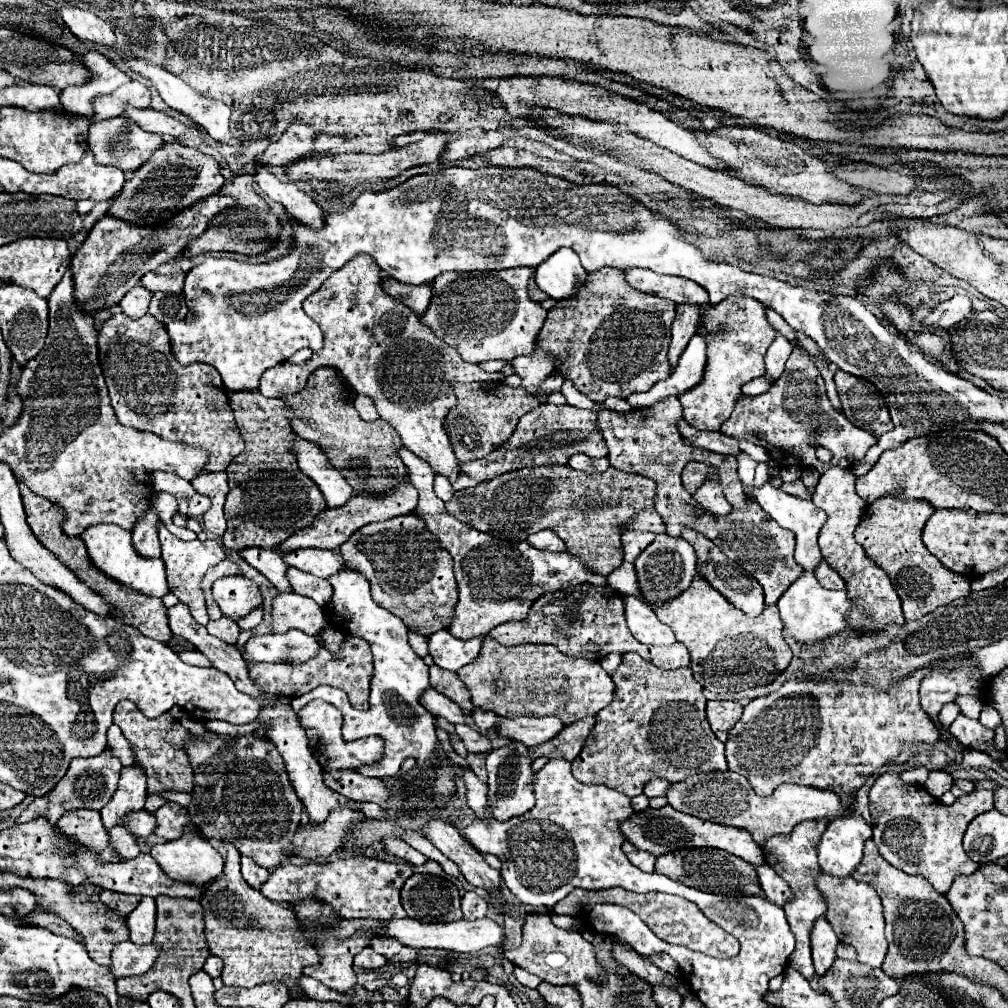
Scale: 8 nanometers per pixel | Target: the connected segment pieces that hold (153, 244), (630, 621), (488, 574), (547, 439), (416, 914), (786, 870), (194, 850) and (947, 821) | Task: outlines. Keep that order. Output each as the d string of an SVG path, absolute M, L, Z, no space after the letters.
M220 193L200 201L196 207L188 207L172 217L162 227L136 227L124 223L116 217L102 217L74 253L70 261L72 281L74 281L74 301L82 307L84 313L94 315L100 309L114 307L120 299L144 277L148 271L156 269L158 265L176 259L182 255L186 243L208 229L210 219L220 213L222 209L232 207L232 197L224 197Z
M624 595L624 615L630 633L646 645L672 645L676 643L672 629L660 623L656 613L632 595Z
M406 447L400 449L400 459L408 467L410 483L418 491L416 515L424 519L428 531L438 537L440 545L446 547L446 551L454 559L454 573L460 589L460 601L456 605L452 627L448 629L452 635L460 639L472 639L472 637L488 635L494 627L502 623L522 621L526 619L532 603L548 591L556 593L560 589L580 583L590 583L596 587L606 585L604 575L592 575L590 571L584 571L584 565L572 559L572 555L566 555L566 551L550 553L550 551L534 549L526 541L522 543L500 541L494 539L492 535L480 533L478 529L472 529L470 525L458 521L446 511L444 501L438 499L434 493L432 467L424 459L412 455L412 451L408 451Z
M544 403L530 413L526 413L516 433L504 447L492 451L488 457L462 463L462 473L476 479L476 481L488 481L496 475L516 471L522 467L536 467L536 465L568 465L568 459L576 453L584 453L588 457L606 457L608 449L602 437L602 431L598 427L598 411L592 409L576 409L572 405L552 405Z
M412 875L402 887L402 905L408 917L420 921L438 923L462 917L458 887L434 875Z
M818 819L818 821L802 821L798 823L792 833L788 835L774 835L768 839L768 843L762 847L766 855L766 863L790 885L794 891L794 899L786 903L784 911L790 923L790 931L796 937L796 949L790 955L790 965L796 967L808 981L814 977L814 965L812 965L812 955L810 955L810 931L814 921L826 913L826 899L816 887L816 877L822 873L818 865L818 841L826 829L830 819Z
M192 823L188 827L184 827L182 837L174 839L174 841L166 841L162 845L154 845L150 855L160 863L162 871L170 879L186 881L186 883L208 883L208 879L220 877L222 875L222 867L224 867L222 855L208 843L208 839L204 839L200 829L194 827Z
M889 770L876 779L868 796L874 829L872 839L890 865L908 875L924 877L938 893L948 893L958 875L970 875L978 869L962 849L962 837L976 815L994 809L992 797L994 795L988 789L974 789L970 795L964 795L956 799L954 805L946 807L926 789L904 783L897 771Z

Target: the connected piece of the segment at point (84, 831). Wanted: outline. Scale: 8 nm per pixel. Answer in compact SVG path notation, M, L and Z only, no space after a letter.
M68 811L68 815L64 815L56 827L74 843L92 847L102 861L116 861L116 851L112 851L108 843L108 835L98 811Z

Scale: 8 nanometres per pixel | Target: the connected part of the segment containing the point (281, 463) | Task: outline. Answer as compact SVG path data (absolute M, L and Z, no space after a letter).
M244 391L244 393L234 393L230 395L230 409L234 411L236 425L244 437L246 449L242 455L232 459L228 465L228 487L230 493L226 497L224 505L224 515L226 515L226 533L222 535L222 545L226 549L242 551L246 547L262 547L262 549L274 549L278 547L284 539L288 539L292 533L308 527L314 517L324 511L326 499L322 491L308 479L296 461L296 455L292 451L292 443L298 439L296 433L290 427L290 407L282 399L264 399L260 393Z

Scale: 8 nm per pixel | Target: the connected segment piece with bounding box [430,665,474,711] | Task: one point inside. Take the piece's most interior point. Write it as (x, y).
(445, 682)

